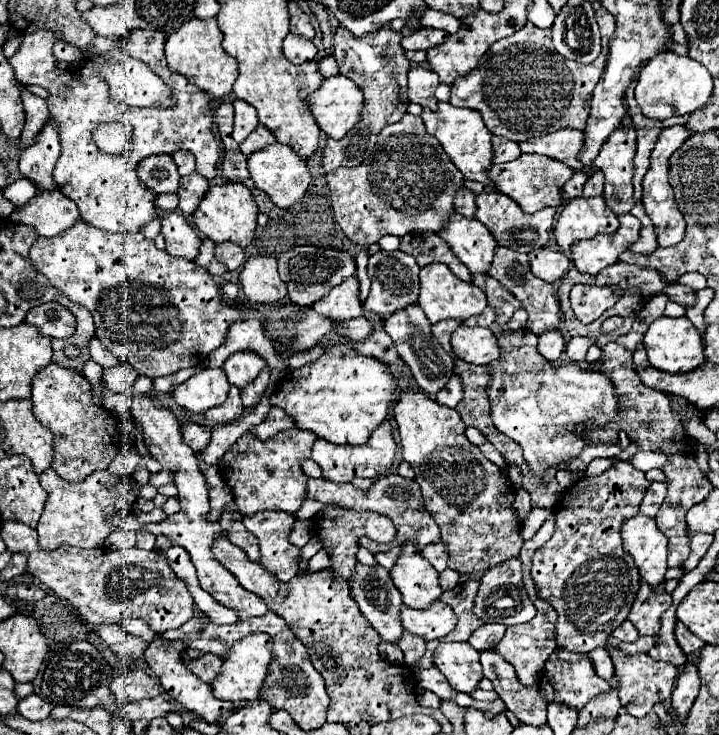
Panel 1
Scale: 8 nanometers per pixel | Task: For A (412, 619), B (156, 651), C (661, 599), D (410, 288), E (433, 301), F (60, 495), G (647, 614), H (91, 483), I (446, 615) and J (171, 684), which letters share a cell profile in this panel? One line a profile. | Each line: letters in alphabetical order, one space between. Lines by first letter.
A I
B J
C G
D
E
F H

